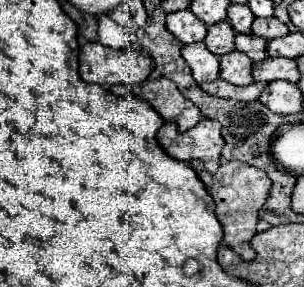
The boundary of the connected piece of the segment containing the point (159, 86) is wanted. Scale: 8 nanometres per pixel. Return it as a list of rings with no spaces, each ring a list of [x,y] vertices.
[[[166,77],[146,79],[144,83],[132,87],[130,97],[146,101],[154,111],[160,113],[164,121],[176,123],[178,131],[188,131],[202,119],[200,109],[188,99],[184,99],[178,87]]]

